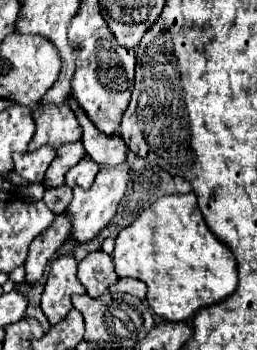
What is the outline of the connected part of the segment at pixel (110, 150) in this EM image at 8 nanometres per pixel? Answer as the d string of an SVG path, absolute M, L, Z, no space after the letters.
M68 100L70 108L74 110L76 118L80 120L80 126L84 130L82 134L82 144L86 148L86 152L100 164L100 166L116 166L120 162L126 160L126 152L128 146L122 142L122 138L118 134L114 136L106 136L102 132L96 130L96 126L86 118L86 114L78 108L78 104L74 100Z

